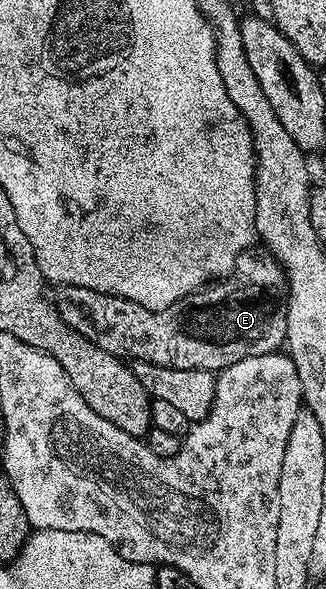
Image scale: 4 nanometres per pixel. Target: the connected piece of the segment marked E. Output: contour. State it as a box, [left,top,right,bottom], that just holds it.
[54,255,286,373]

